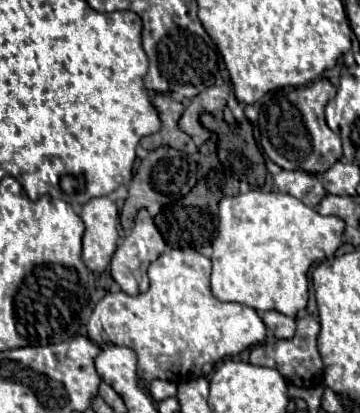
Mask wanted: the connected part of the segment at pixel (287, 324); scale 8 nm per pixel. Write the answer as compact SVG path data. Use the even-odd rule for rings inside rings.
M268 310L262 316L266 328L270 328L274 332L276 338L292 338L294 330L296 330L296 322L290 316L284 316L276 310Z

